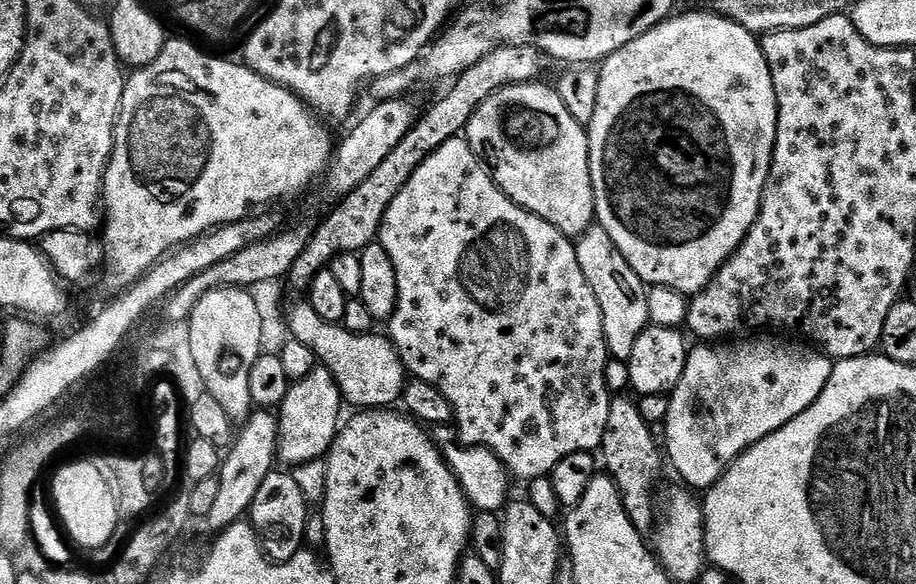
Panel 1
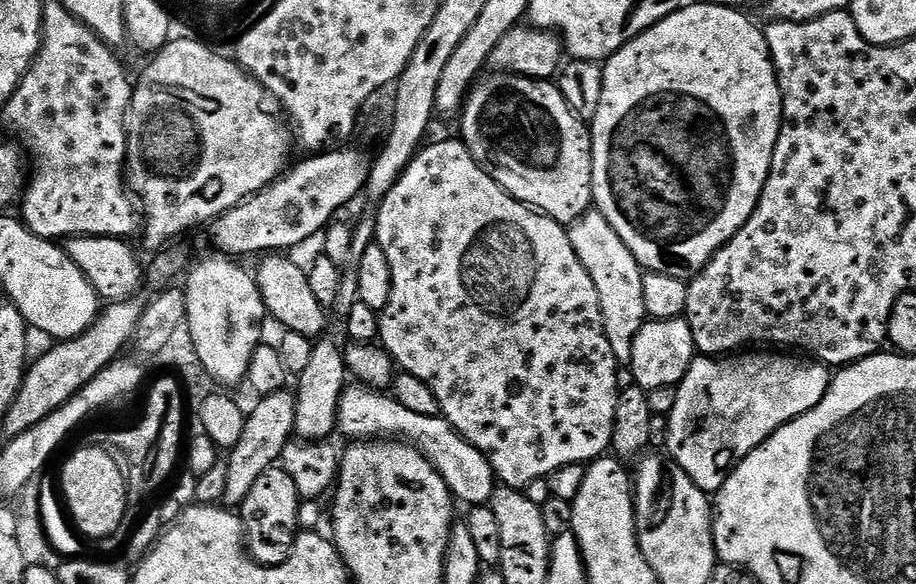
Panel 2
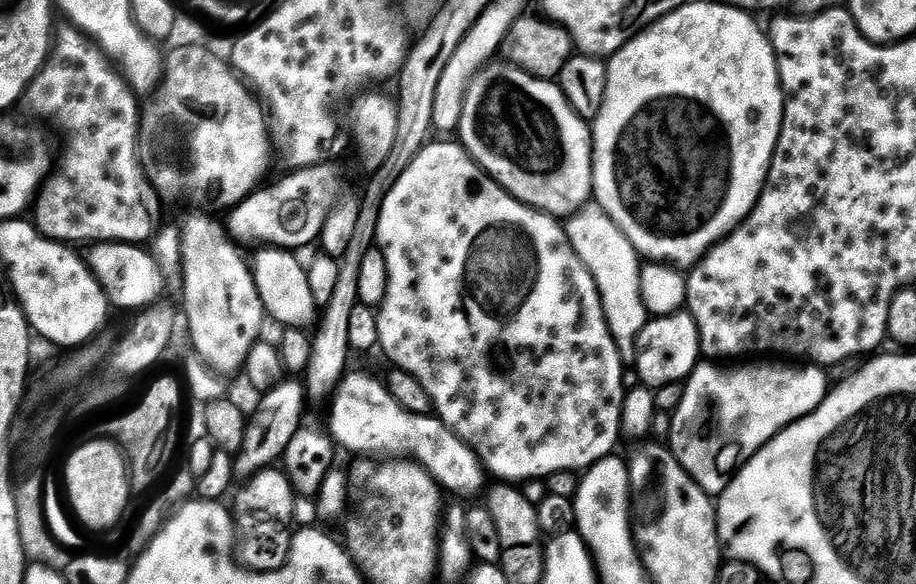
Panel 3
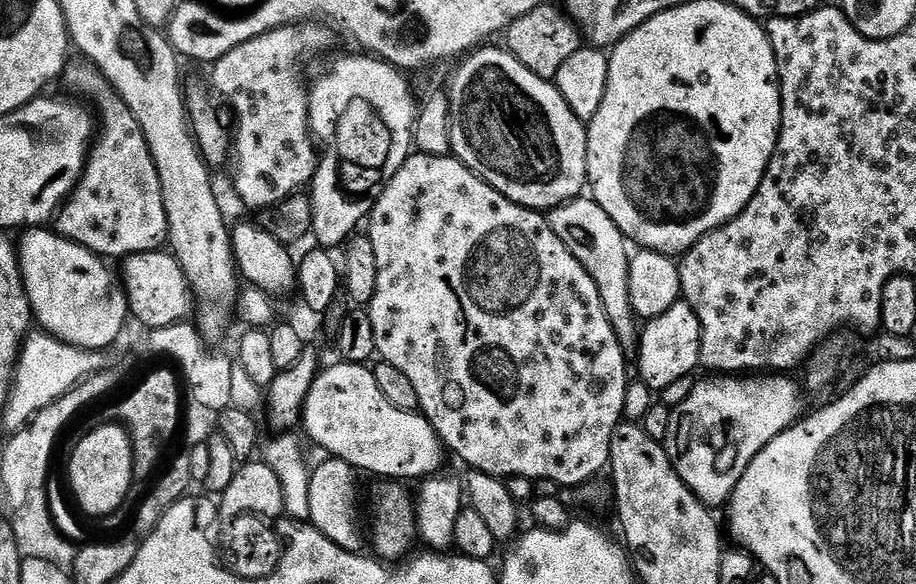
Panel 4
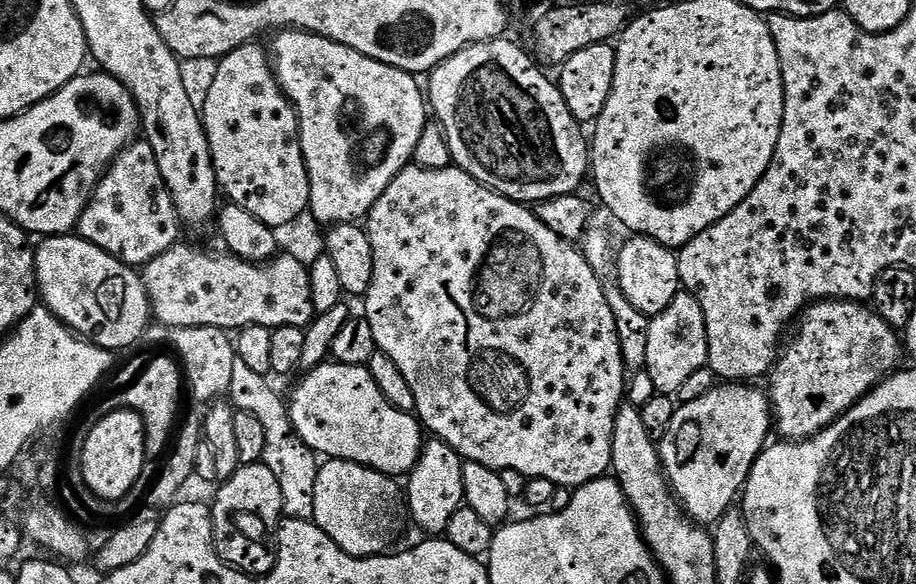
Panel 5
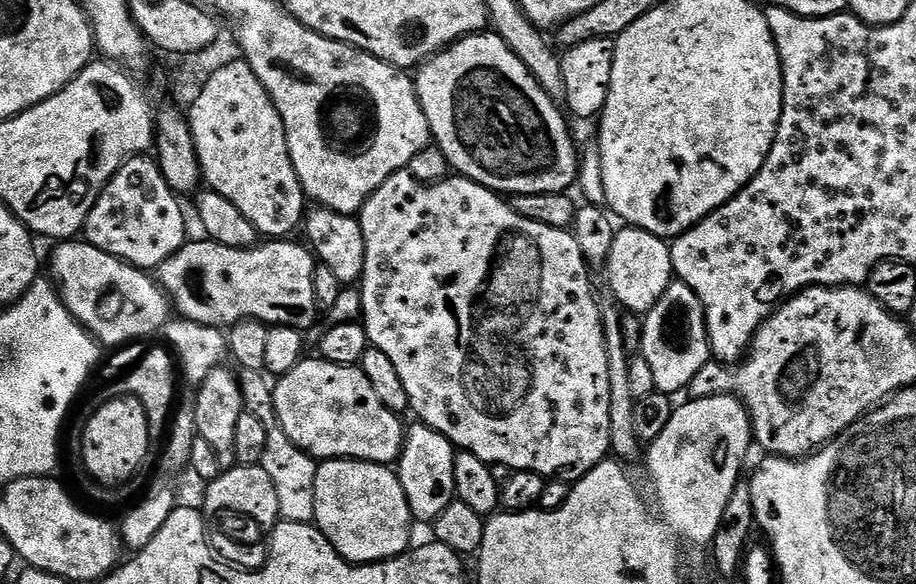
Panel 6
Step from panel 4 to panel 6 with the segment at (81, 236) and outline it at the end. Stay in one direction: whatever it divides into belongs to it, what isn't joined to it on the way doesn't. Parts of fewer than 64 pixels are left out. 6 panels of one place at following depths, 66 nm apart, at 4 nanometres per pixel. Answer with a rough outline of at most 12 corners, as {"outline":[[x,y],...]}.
{"outline":[[151,155],[100,191],[83,239],[156,270],[189,239]]}

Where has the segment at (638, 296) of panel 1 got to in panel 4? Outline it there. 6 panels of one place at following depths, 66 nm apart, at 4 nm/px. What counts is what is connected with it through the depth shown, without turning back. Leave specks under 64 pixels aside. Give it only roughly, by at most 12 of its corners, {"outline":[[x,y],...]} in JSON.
{"outline":[[591,198],[547,213],[582,262],[624,348],[638,356],[630,244]]}

